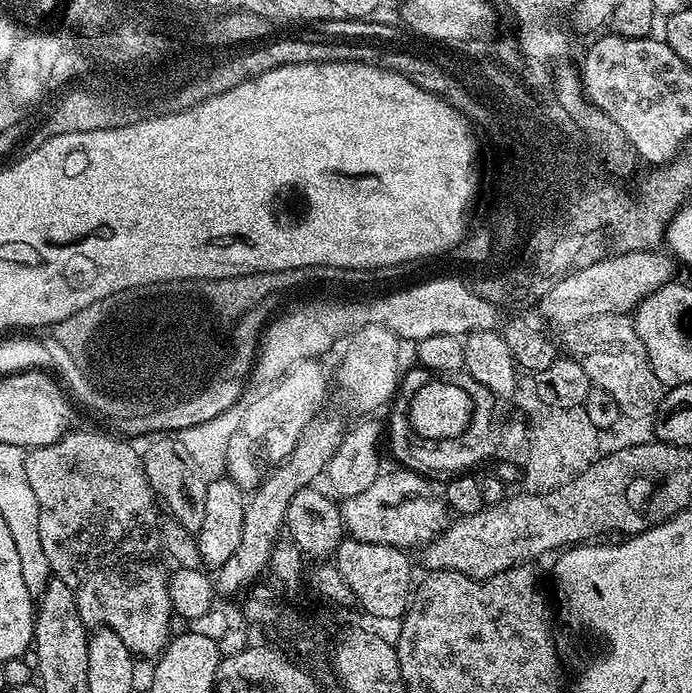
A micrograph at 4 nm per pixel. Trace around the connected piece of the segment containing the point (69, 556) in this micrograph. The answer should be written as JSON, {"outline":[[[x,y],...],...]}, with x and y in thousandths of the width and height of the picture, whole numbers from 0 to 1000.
{"outline":[[[100,622],[84,638],[45,648],[36,657],[38,693],[55,722],[61,794],[71,805],[77,833],[101,846],[123,902],[158,906],[198,948],[225,949],[243,931],[243,905],[251,896],[243,856],[246,831],[237,827],[228,801],[228,723],[208,683],[204,654],[197,654],[184,633],[137,622]]]}

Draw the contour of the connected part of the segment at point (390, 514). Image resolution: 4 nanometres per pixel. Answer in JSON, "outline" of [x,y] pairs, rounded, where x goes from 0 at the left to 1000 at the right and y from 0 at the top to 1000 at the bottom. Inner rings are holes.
{"outline":[[[579,672],[568,675],[568,681],[551,680],[549,687],[540,690],[540,696],[535,696],[535,703],[523,707],[523,713],[504,716],[490,729],[491,746],[497,749],[501,772],[512,779],[556,785],[585,794],[597,794],[595,791],[604,789],[605,785],[617,788],[642,766],[650,745],[649,734],[634,714],[630,717],[624,711],[626,700],[617,691]]]}

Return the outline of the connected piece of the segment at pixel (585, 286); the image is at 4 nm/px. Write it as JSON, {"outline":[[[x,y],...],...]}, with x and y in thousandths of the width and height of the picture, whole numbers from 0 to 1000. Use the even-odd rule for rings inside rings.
{"outline":[[[958,362],[905,365],[897,369],[879,368],[847,388],[829,390],[814,401],[806,413],[780,431],[777,449],[809,476],[864,460],[867,455],[909,455],[939,424],[957,413],[973,408],[970,368]],[[960,368],[960,369],[958,369]]]}

